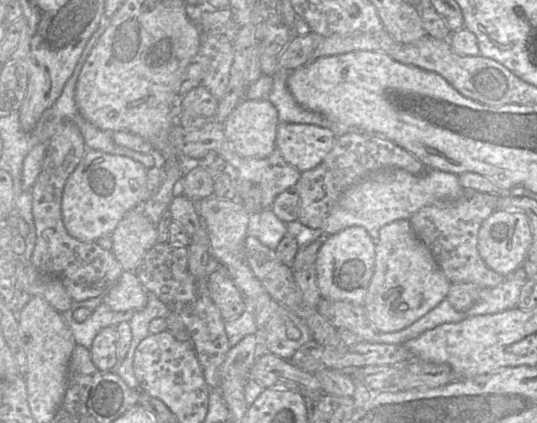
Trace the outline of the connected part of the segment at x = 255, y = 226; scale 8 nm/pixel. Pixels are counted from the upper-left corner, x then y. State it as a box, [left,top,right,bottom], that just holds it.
[247,209,288,250]

